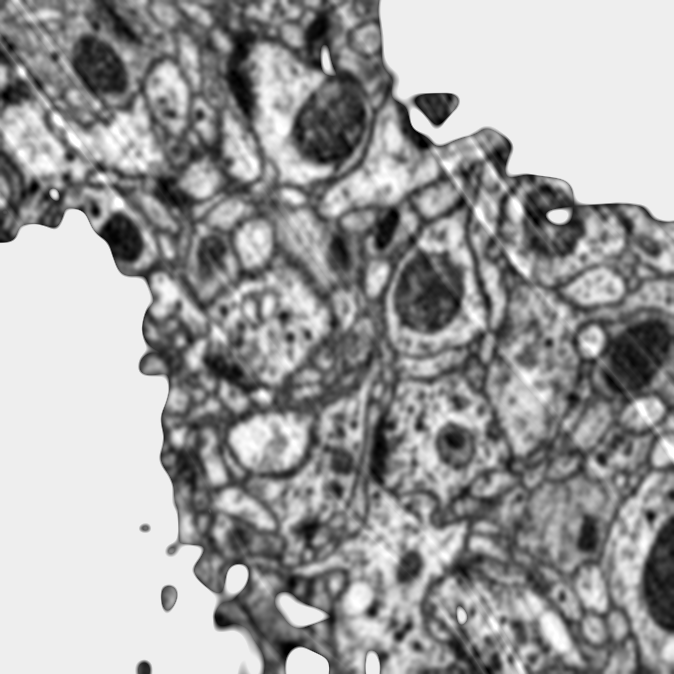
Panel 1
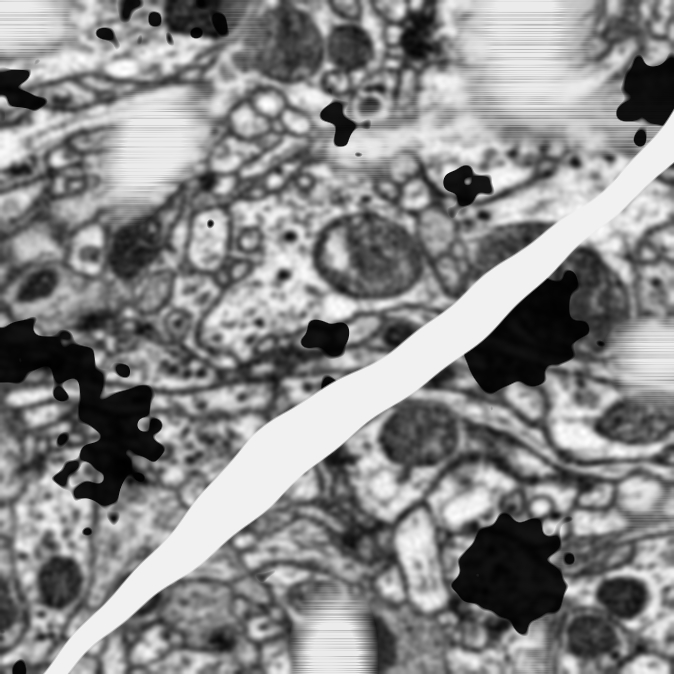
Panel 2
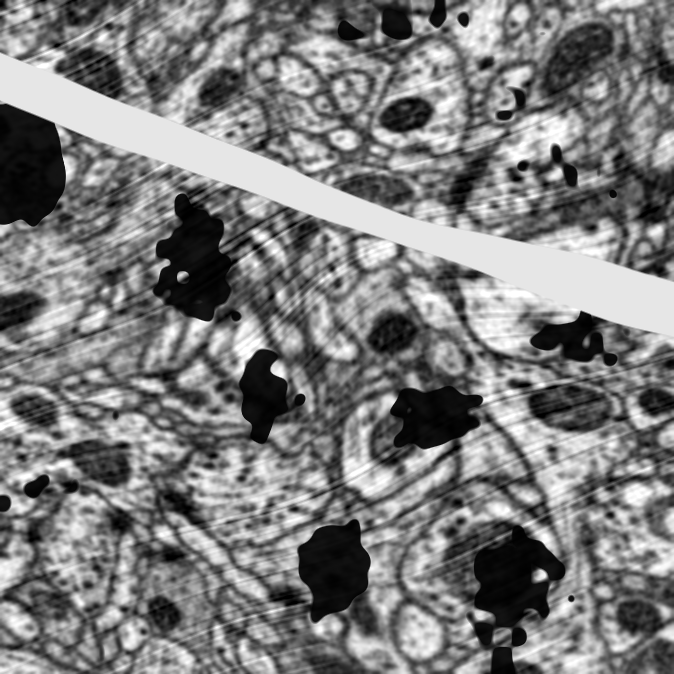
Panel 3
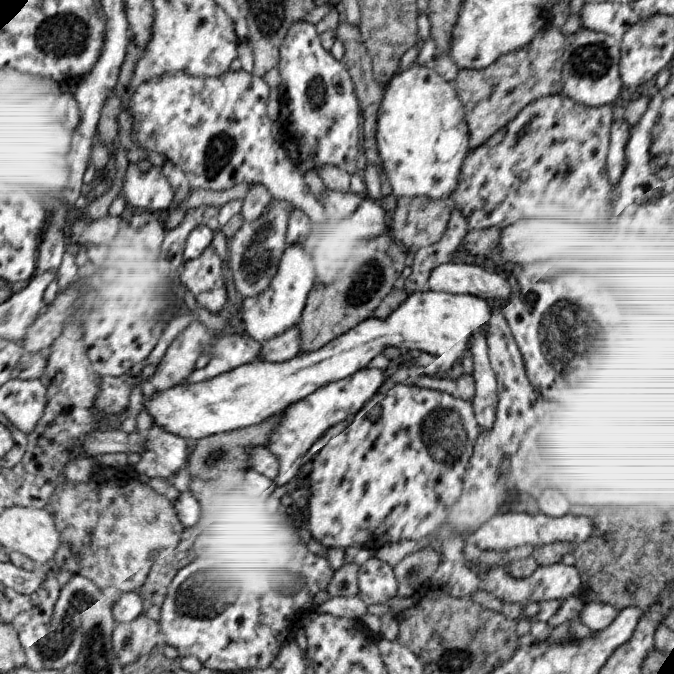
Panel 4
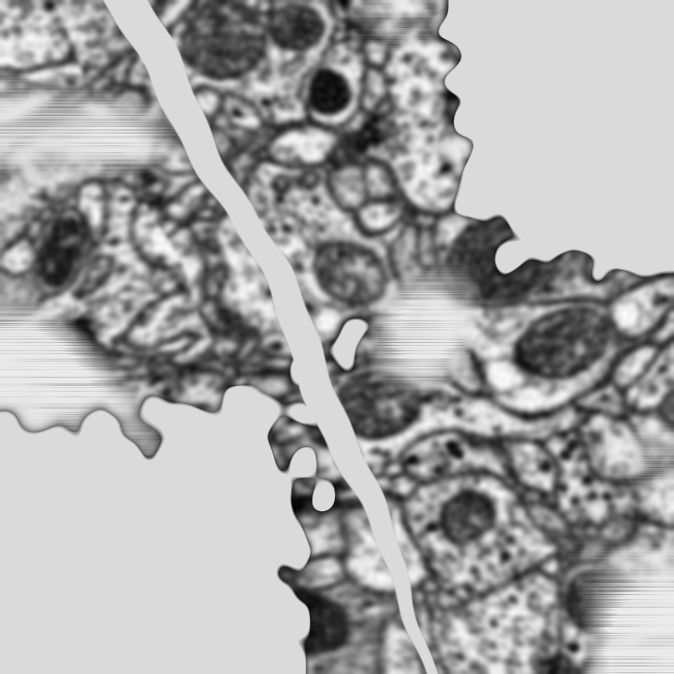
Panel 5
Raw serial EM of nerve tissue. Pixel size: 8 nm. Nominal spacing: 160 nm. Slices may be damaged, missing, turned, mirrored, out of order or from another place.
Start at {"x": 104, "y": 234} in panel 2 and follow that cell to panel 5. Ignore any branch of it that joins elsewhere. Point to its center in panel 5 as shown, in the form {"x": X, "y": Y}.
{"x": 19, "y": 259}

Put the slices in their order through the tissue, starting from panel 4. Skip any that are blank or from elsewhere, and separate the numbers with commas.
4, 3, 1, 5, 2

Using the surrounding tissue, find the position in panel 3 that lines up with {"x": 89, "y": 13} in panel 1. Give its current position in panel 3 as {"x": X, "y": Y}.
{"x": 627, "y": 29}

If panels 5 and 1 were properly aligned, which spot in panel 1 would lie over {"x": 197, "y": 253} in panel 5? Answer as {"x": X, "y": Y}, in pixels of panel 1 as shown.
{"x": 249, "y": 427}

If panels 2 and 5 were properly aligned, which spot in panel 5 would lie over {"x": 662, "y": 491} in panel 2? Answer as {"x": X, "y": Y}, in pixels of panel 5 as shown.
{"x": 607, "y": 426}

